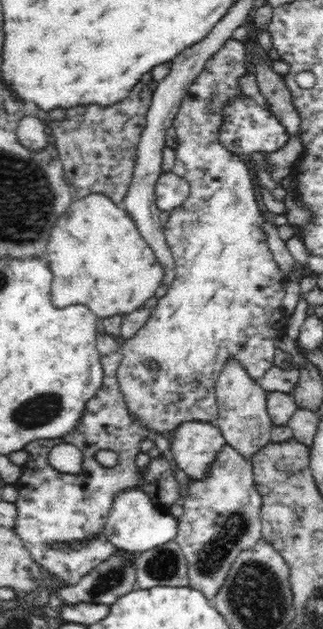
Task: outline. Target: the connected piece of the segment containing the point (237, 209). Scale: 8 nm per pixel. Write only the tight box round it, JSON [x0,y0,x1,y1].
[117,38,286,434]

